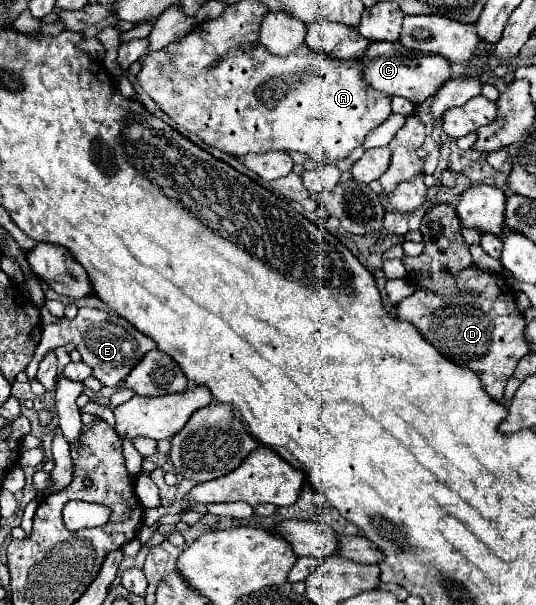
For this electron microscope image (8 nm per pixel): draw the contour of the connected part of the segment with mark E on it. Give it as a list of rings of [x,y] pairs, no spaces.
[[[83,307],[83,309],[79,309],[77,317],[71,321],[63,317],[57,323],[43,325],[41,343],[35,349],[35,355],[33,355],[31,363],[27,365],[27,371],[25,371],[29,381],[33,381],[37,367],[39,367],[39,361],[49,353],[49,349],[53,351],[61,345],[67,345],[69,341],[73,341],[77,345],[77,351],[81,353],[83,361],[93,369],[93,377],[99,379],[107,387],[117,387],[133,371],[133,367],[143,359],[143,355],[157,347],[151,337],[147,337],[145,333],[135,329],[129,321],[125,321],[117,313],[107,313],[107,311]]]

